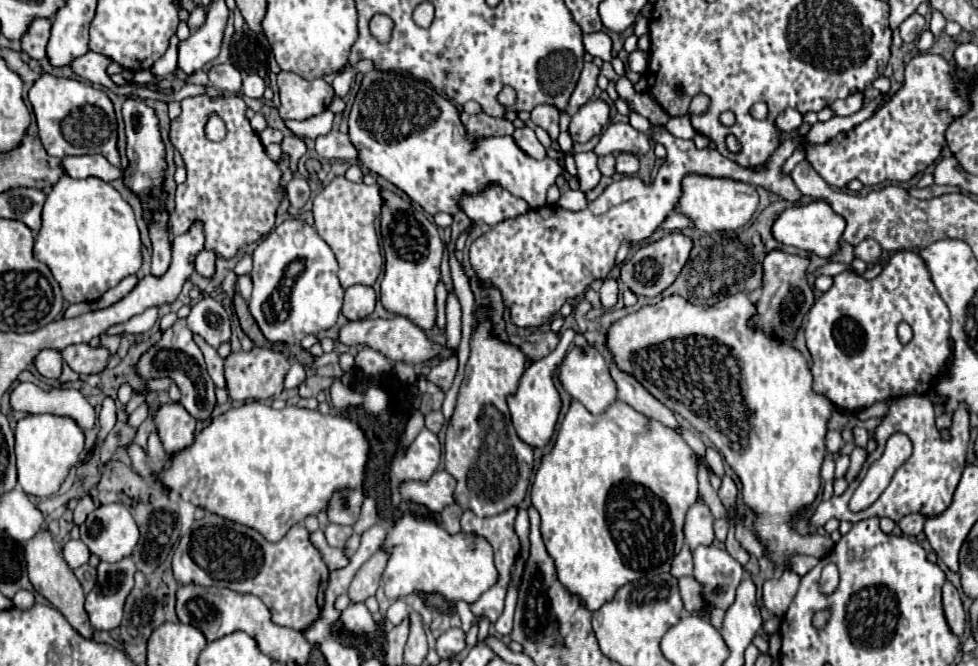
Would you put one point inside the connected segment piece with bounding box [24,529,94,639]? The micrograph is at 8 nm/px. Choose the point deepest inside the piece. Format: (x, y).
(52, 578)

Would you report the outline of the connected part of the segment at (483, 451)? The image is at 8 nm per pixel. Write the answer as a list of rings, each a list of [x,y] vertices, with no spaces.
[[[490,307],[474,309],[470,357],[458,391],[456,409],[448,423],[444,453],[446,471],[456,479],[454,503],[462,511],[472,509],[480,517],[516,507],[526,495],[534,467],[532,447],[516,435],[506,405],[506,397],[514,391],[524,373],[524,353],[520,347],[496,337],[492,329]]]

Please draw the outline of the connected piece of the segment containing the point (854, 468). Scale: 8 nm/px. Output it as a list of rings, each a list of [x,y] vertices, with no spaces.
[[[856,445],[850,457],[852,457],[852,463],[850,463],[848,471],[846,471],[846,481],[848,481],[848,483],[852,483],[852,481],[856,479],[856,475],[858,475],[858,471],[860,471],[862,463],[866,461],[866,457],[868,457],[868,453],[866,453],[866,447],[858,447],[858,445]]]

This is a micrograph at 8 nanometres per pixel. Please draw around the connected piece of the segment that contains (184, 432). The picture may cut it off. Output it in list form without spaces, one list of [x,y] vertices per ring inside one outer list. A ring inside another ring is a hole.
[[[180,403],[160,407],[154,419],[166,453],[176,453],[176,449],[184,449],[184,445],[192,443],[196,419]]]

